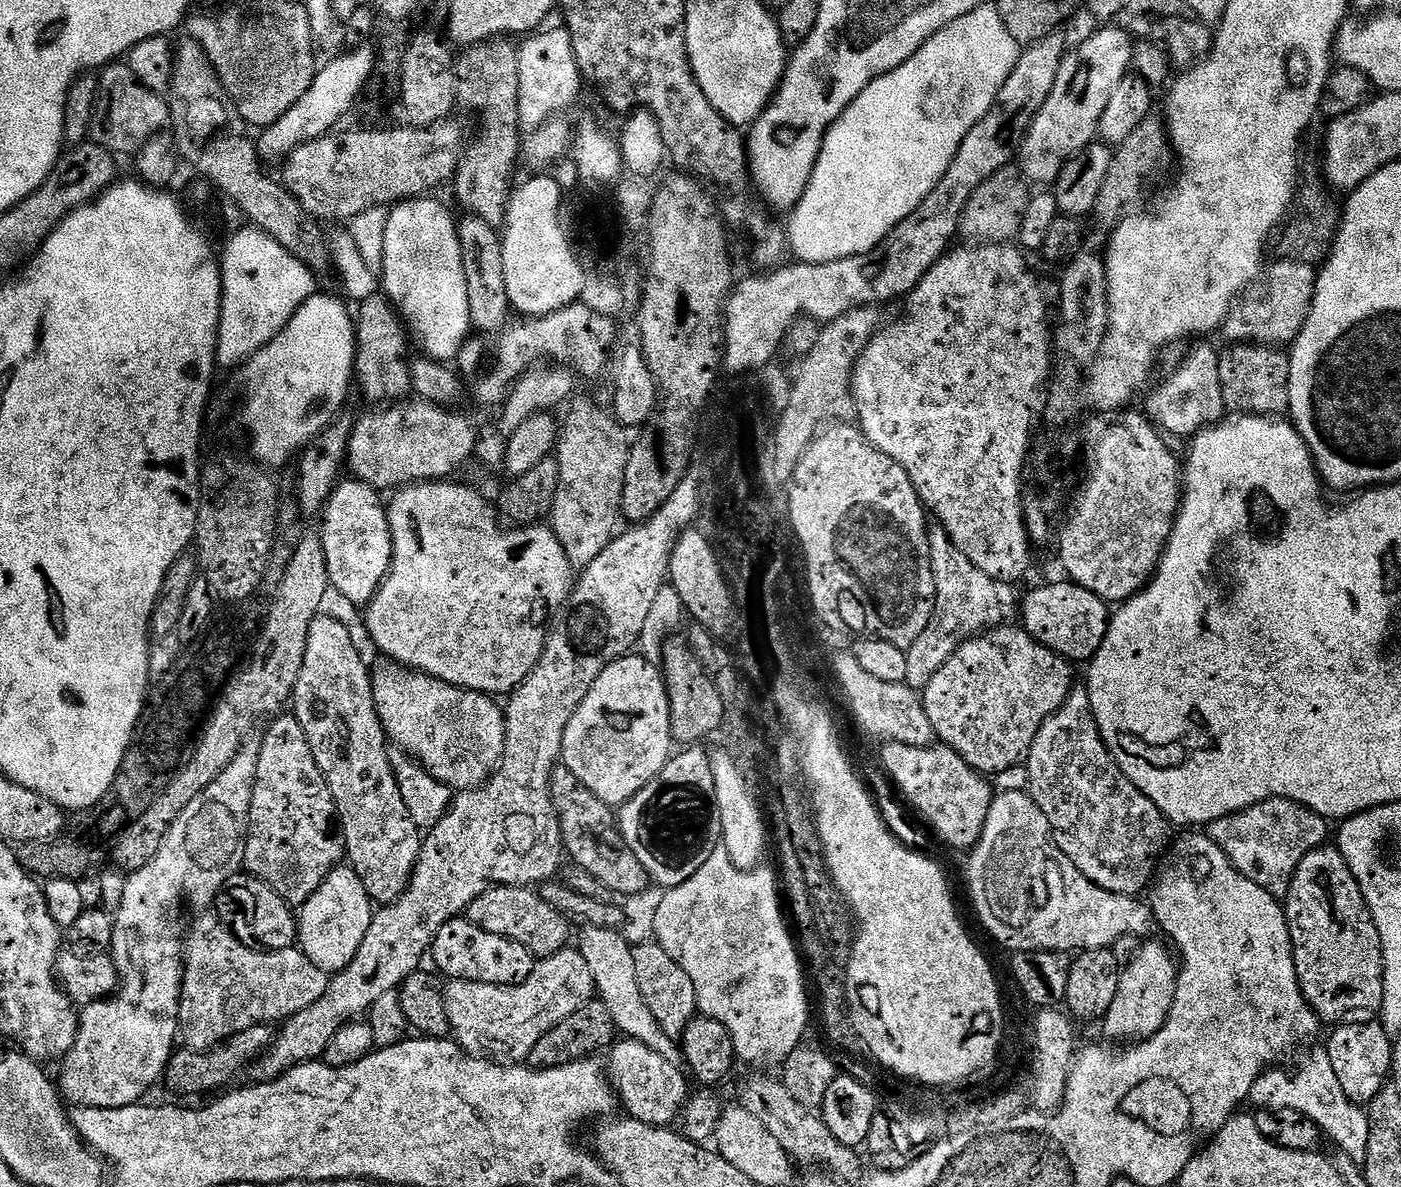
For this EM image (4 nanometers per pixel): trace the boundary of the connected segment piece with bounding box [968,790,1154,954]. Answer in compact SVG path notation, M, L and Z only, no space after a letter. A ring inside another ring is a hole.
M1027 791L1021 792L1004 792L995 797L992 801L990 814L986 820L984 832L980 836L975 848L971 849L968 860L968 888L972 891L972 904L976 907L976 912L980 915L980 924L993 936L994 939L1004 948L1010 950L1012 954L1026 952L1081 952L1090 949L1100 949L1113 947L1114 942L1124 936L1137 932L1138 935L1147 937L1148 923L1153 923L1154 910L1153 907L1142 903L1139 897L1128 895L1116 895L1113 892L1102 890L1094 883L1090 883L1089 879L1075 866L1073 860L1056 844L1052 824L1046 818L1046 814L1042 814L1039 806L1032 801L1031 795Z

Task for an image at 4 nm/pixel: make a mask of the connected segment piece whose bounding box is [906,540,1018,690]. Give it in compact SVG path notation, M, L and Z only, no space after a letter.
M944 540L931 541L932 572L936 576L936 609L926 630L922 630L922 634L906 650L906 683L909 688L917 690L923 690L930 678L934 678L934 674L938 674L945 662L968 640L981 635L985 629L1003 625L1012 607L1018 604L1018 596L1016 600L1012 593L1013 585L985 578L982 570L970 562L970 558L960 560L960 556L948 556L948 552L952 552L952 544L944 544Z

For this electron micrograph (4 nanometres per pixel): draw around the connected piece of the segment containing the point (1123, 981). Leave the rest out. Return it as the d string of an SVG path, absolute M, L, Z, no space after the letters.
M1149 939L1147 942L1149 944L1144 944L1140 948L1140 953L1137 954L1136 957L1132 960L1132 965L1125 967L1123 971L1120 973L1120 985L1118 986L1118 994L1114 998L1114 1006L1110 1006L1110 1010L1107 1014L1102 1017L1102 1025L1104 1024L1104 1028L1109 1032L1110 1035L1113 1036L1114 1039L1120 1040L1116 1042L1143 1042L1151 1038L1151 1036L1155 1036L1158 1030L1162 1030L1164 1028L1164 1024L1168 1021L1168 1016L1172 1013L1172 1008L1176 1004L1176 985L1178 983L1178 964L1172 961L1172 956L1168 953L1168 948L1164 944L1159 944L1158 941Z

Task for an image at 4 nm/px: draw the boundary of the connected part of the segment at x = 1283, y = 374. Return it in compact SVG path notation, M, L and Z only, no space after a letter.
M1236 342L1220 358L1220 377L1225 409L1236 414L1279 417L1288 412L1290 402L1289 353L1276 346Z

